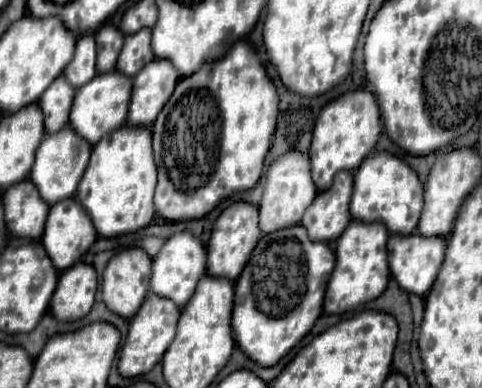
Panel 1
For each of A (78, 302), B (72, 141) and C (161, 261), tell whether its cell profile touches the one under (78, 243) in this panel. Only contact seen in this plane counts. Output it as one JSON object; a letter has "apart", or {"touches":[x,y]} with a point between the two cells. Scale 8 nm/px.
{"A":{"touches":[71,264]},"B":{"touches":[62,200]},"C":"apart"}

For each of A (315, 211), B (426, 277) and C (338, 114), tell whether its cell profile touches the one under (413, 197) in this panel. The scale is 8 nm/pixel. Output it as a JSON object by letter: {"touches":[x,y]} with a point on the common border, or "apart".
{"A":{"touches":[351,196]},"B":{"touches":[402,233]},"C":{"touches":[364,159]}}

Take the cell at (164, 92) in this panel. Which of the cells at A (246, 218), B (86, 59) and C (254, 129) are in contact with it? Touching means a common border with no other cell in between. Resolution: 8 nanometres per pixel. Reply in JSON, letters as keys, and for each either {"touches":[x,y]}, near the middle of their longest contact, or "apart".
{"A":"apart","B":"apart","C":{"touches":[164,103]}}

